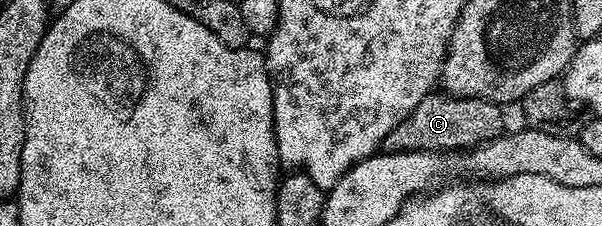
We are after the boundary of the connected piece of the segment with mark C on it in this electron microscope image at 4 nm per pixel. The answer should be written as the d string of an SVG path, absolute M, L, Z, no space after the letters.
M435 90L404 118L384 138L381 151L383 153L404 151L438 151L457 152L469 150L480 144L496 139L504 132L502 124L503 109L491 100L477 100L452 96L445 90Z

